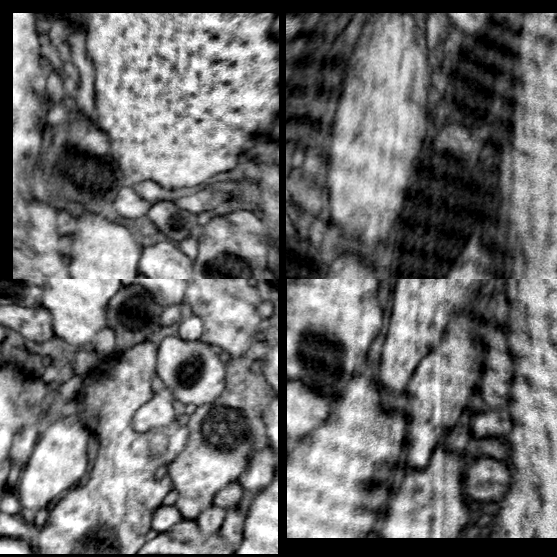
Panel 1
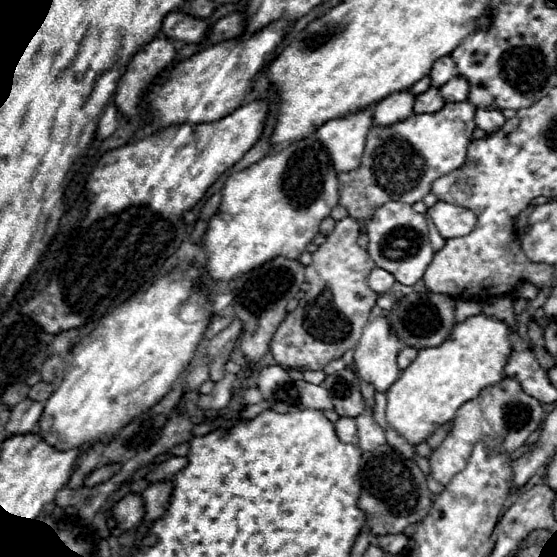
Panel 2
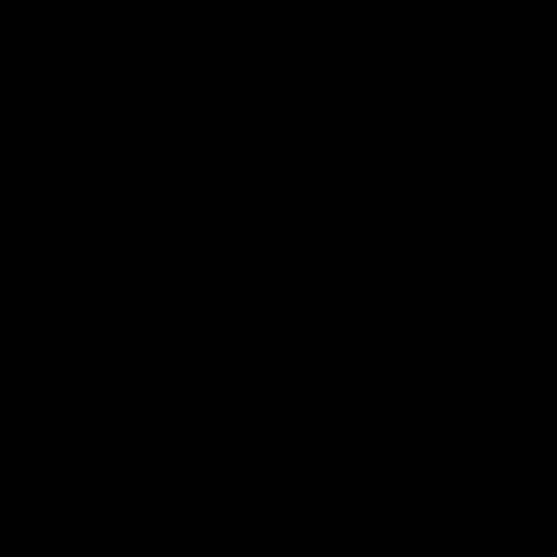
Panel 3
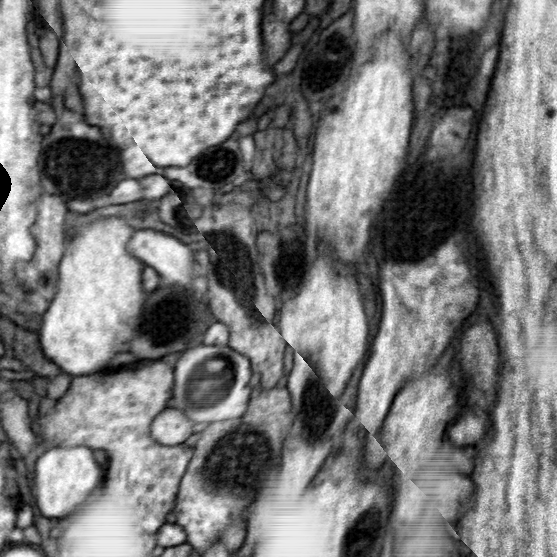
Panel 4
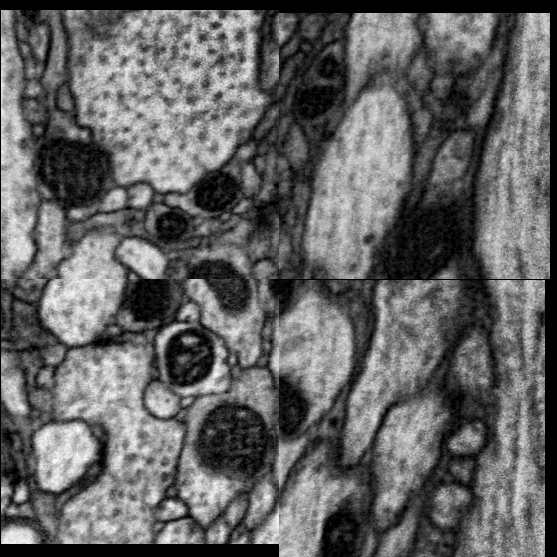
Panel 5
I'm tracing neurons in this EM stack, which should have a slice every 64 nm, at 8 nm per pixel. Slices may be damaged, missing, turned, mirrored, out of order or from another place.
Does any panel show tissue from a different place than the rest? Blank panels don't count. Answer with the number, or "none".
none

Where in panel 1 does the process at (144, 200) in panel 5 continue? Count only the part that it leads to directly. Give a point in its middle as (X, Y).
(153, 191)

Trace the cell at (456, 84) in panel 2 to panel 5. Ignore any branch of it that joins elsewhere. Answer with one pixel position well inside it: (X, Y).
(217, 538)

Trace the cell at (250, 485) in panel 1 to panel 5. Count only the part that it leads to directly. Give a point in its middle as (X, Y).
(262, 501)

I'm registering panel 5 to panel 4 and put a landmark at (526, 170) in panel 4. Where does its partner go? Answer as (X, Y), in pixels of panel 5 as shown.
(529, 192)

